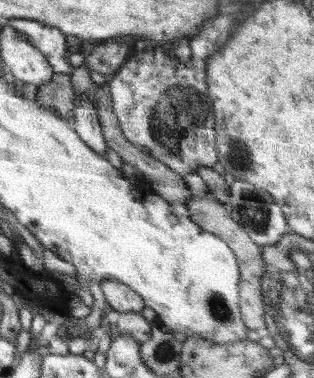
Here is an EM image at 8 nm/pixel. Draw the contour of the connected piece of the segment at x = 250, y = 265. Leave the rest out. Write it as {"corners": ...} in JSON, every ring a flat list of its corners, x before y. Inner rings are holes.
{"corners":[[211,194,207,196,194,196,194,199,188,204,191,217,207,231,215,232,220,235,222,240,230,246,231,251,237,256,237,264,239,264,239,309,243,322,249,330,263,329,265,320,263,319,263,293,261,292,261,281,266,275,265,257,262,255,262,248,254,242,249,236,249,233,235,220,231,219,223,205]]}

